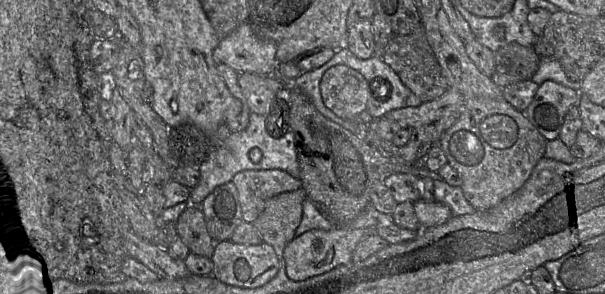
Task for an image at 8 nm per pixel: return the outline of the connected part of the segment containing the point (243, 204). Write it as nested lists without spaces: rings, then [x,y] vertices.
[[[279,169],[241,171],[235,174],[230,183],[237,190],[242,220],[245,223],[252,223],[257,219],[268,199],[302,186],[299,178]]]

